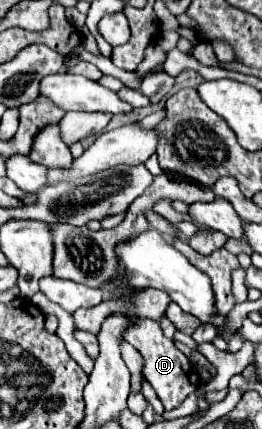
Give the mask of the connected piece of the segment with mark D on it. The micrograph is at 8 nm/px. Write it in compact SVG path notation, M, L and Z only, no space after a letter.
M134 317L130 319L130 325L124 329L124 339L136 349L140 351L142 359L144 359L144 367L142 367L142 373L144 377L150 381L150 385L154 387L158 399L162 401L164 409L170 411L174 407L178 407L188 393L192 393L196 387L198 387L198 375L194 371L188 371L186 373L186 367L194 367L188 357L174 345L174 341L166 339L162 329L160 329L160 323L158 321L152 321L152 319L140 319L140 317Z

